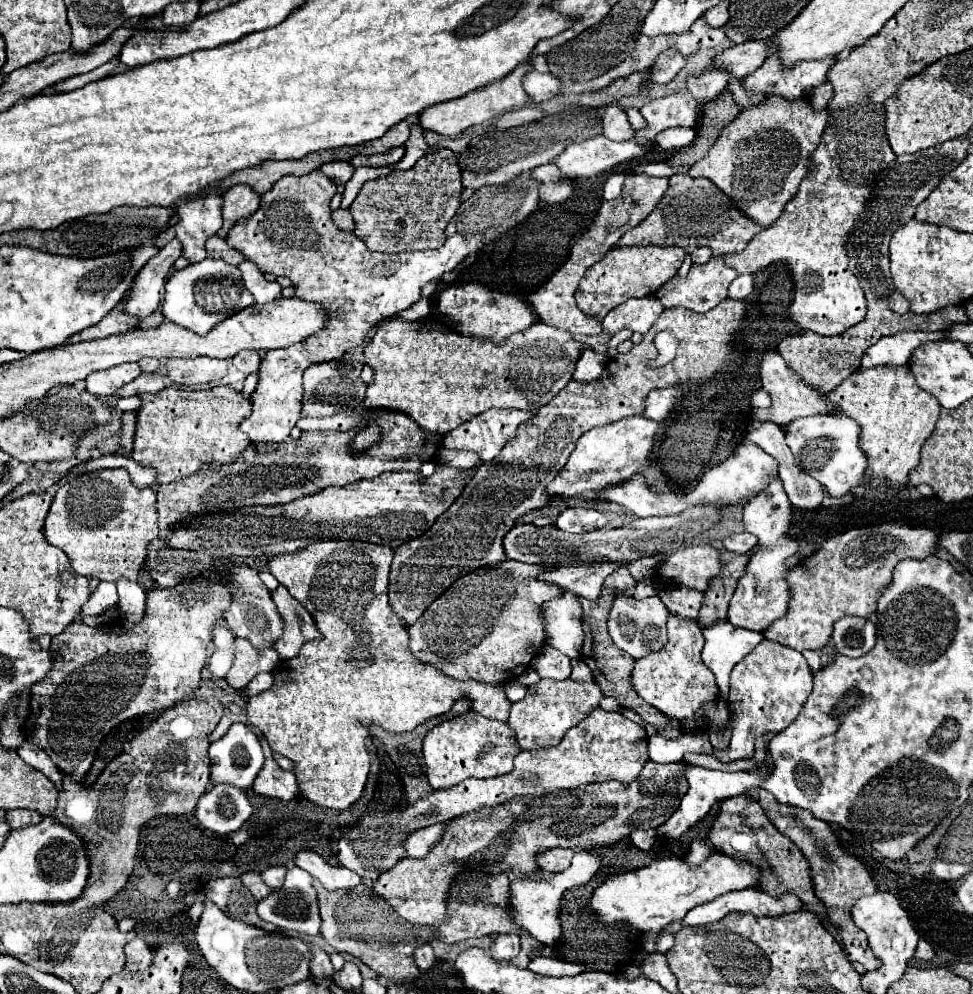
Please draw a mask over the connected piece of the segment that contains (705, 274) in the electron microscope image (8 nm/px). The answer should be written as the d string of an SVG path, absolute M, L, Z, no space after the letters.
M723 255L719 257L711 257L709 263L705 265L691 265L691 271L687 277L673 277L671 281L667 281L657 293L655 297L659 297L659 301L663 303L665 309L671 309L671 307L685 307L685 309L691 309L691 311L697 311L697 313L707 313L709 309L713 309L715 305L719 305L719 301L727 299L727 289L731 285L731 281L737 277L739 273L731 267L725 265L723 261Z

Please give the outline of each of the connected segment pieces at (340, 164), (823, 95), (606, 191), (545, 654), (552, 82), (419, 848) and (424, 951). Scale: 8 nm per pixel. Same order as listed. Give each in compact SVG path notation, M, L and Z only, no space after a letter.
M333 161L333 163L325 163L323 167L321 167L321 171L331 179L331 181L335 181L335 185L345 185L349 179L351 179L351 175L353 175L353 167L351 167L351 163L347 163L347 161Z
M823 83L819 87L813 89L811 97L809 97L809 103L813 109L825 109L827 107L827 101L833 97L833 87L829 83Z
M613 173L609 176L603 187L603 199L613 200L619 197L621 193L621 183L624 183L625 175L622 173Z
M543 645L541 651L531 661L531 667L543 679L567 679L571 675L571 659L551 645Z
M529 71L523 77L523 89L531 95L535 103L553 99L555 95L561 93L563 81L559 77L553 77L551 73L539 73L539 71Z
M431 825L431 827L417 829L415 833L411 833L407 837L407 841L403 843L407 849L407 855L415 857L415 859L425 857L431 851L431 847L437 841L441 841L441 837L445 835L445 829L447 829L447 825Z
M423 943L415 949L415 963L419 969L423 969L423 971L429 969L433 965L433 961L435 961L435 955L433 955L433 949L429 943Z

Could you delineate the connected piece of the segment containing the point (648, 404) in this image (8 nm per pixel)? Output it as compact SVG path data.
M675 387L651 391L649 397L645 399L645 413L643 415L653 421L663 421L681 397L683 397L683 389L675 389Z

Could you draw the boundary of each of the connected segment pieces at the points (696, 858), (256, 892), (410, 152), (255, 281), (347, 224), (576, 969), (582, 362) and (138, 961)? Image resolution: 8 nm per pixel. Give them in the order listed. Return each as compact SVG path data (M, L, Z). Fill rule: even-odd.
M695 839L695 841L691 843L691 851L689 851L689 855L687 855L687 861L689 861L691 865L699 865L711 851L713 851L713 849L711 849L711 845L709 845L705 839Z
M253 871L253 873L245 873L241 879L243 879L243 883L249 887L249 891L253 893L253 897L255 897L257 901L263 899L263 897L267 897L267 895L271 893L271 887L263 883L261 873L257 873L257 871Z
M415 121L411 125L411 137L405 143L405 157L399 163L395 163L395 169L409 169L409 167L413 167L417 163L417 159L427 153L427 149L429 149L429 145L427 145L427 139L425 139L425 131Z
M243 261L239 265L239 269L241 269L241 277L245 281L245 287L251 291L251 295L255 297L257 303L267 303L267 301L281 297L281 285L269 283L251 261Z
M337 209L333 211L333 223L337 223L339 229L347 229L347 231L353 231L353 219L351 219L351 213L347 209Z
M535 957L529 963L529 969L539 973L539 975L549 975L549 977L565 977L565 975L577 975L583 971L581 965L577 963L565 963L555 957Z
M583 349L579 361L577 361L577 367L575 367L575 373L573 373L573 379L575 381L595 381L605 365L607 365L607 355L603 353L597 353L593 349Z
M135 937L133 941L129 941L125 945L125 955L127 955L127 971L141 971L141 969L147 969L151 963L151 949L149 945Z

